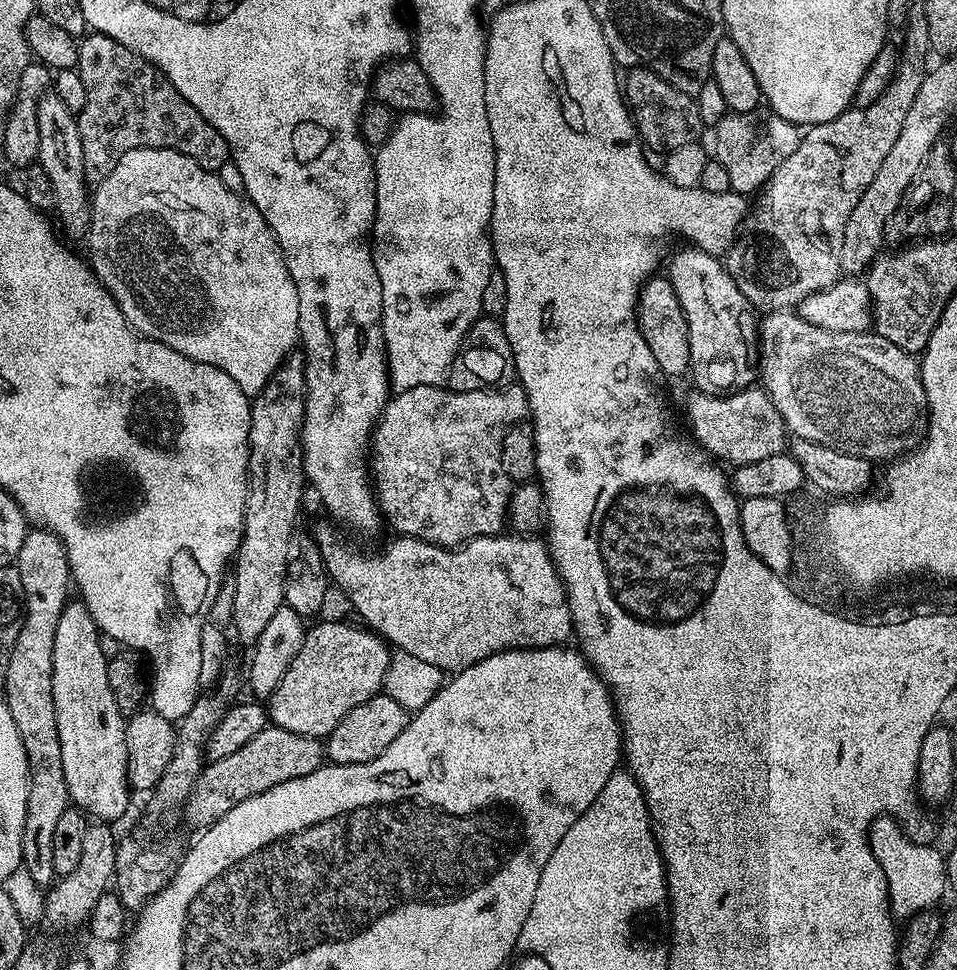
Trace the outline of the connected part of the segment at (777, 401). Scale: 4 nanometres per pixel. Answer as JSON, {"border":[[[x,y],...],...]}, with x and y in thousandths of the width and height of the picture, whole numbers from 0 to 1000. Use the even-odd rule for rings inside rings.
{"border":[[[828,320],[804,322],[792,334],[792,367],[793,395],[798,403],[803,405],[803,409],[809,414],[813,427],[817,427],[820,442],[829,451],[837,449],[846,456],[859,456],[859,460],[867,460],[877,466],[883,466],[889,470],[900,470],[912,476],[918,476],[918,474],[928,476],[933,472],[939,472],[954,465],[968,448],[970,411],[961,393],[961,377],[958,368],[954,364],[934,357],[932,353],[926,353],[917,345],[908,344],[906,341],[868,342],[867,340],[859,340],[855,336],[846,336],[846,332],[842,332]]]}

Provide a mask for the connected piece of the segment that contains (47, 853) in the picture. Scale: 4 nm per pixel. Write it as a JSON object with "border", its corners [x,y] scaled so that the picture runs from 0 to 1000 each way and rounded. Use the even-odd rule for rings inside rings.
{"border":[[[34,543],[32,546],[26,547],[25,558],[23,559],[23,563],[21,564],[21,566],[19,567],[19,571],[17,572],[15,585],[17,587],[17,591],[20,592],[23,596],[23,612],[25,613],[25,640],[23,641],[23,649],[19,649],[19,662],[15,662],[15,670],[10,670],[10,687],[6,687],[6,703],[2,707],[2,720],[8,726],[8,731],[10,732],[10,740],[15,740],[15,748],[19,748],[19,757],[23,757],[23,769],[27,773],[27,786],[29,787],[29,822],[27,823],[27,852],[25,853],[25,859],[23,860],[23,893],[26,897],[31,899],[31,904],[36,905],[36,909],[39,911],[39,913],[43,918],[46,918],[49,916],[51,912],[53,912],[55,908],[60,906],[60,901],[56,897],[56,889],[54,888],[54,866],[56,865],[56,855],[60,852],[62,841],[65,840],[65,838],[67,838],[67,836],[73,832],[71,815],[69,814],[69,797],[65,795],[65,765],[61,765],[61,740],[56,736],[56,709],[54,707],[54,692],[56,691],[56,649],[61,647],[61,637],[65,633],[67,624],[72,622],[73,614],[71,614],[71,606],[73,610],[73,603],[76,601],[76,596],[75,587],[71,585],[71,572],[69,571],[69,567],[65,563],[65,559],[60,553],[57,553],[57,551],[51,548],[49,544]]]}

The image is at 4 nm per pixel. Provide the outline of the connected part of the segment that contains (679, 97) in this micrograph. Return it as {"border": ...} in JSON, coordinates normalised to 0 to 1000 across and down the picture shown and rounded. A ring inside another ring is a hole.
{"border":[[[670,69],[655,71],[652,96],[657,114],[666,128],[666,136],[676,154],[697,159],[708,155],[708,151],[725,148],[732,143],[734,129],[726,102],[700,89],[700,85],[683,76],[683,72]]]}

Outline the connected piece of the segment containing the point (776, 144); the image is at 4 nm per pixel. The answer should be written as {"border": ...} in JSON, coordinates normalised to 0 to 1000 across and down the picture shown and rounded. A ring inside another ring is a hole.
{"border":[[[795,109],[787,115],[762,115],[754,122],[754,126],[746,129],[748,136],[748,157],[746,153],[746,163],[759,171],[759,180],[763,182],[763,195],[774,200],[790,200],[797,194],[798,189],[807,182],[809,175],[830,159],[836,149],[837,133],[825,127],[821,122],[817,122],[806,111]]]}

